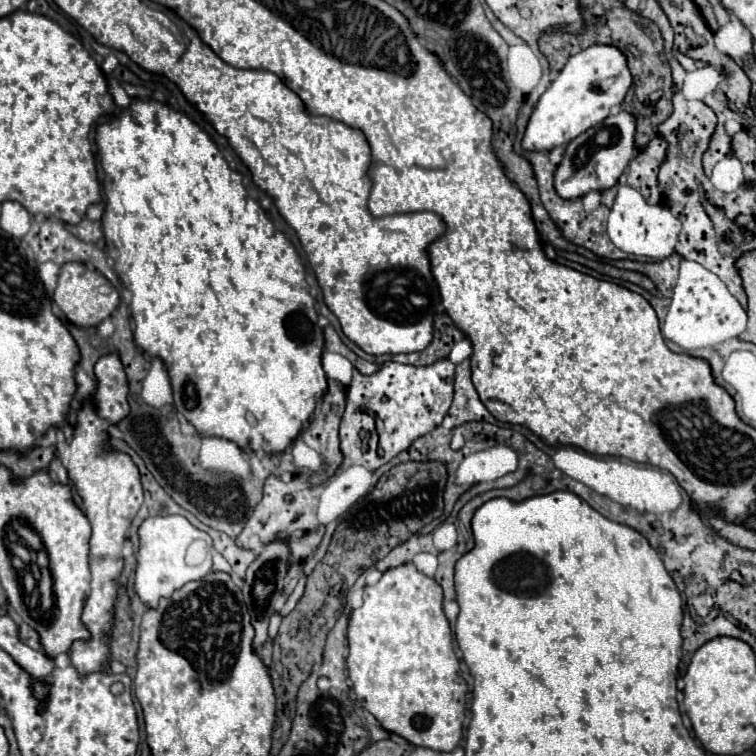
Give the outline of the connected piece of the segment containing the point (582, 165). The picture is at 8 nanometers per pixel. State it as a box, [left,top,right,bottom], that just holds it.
[554,111,636,199]

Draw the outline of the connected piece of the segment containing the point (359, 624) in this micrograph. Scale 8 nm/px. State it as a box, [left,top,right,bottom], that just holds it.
[346,563,468,751]

